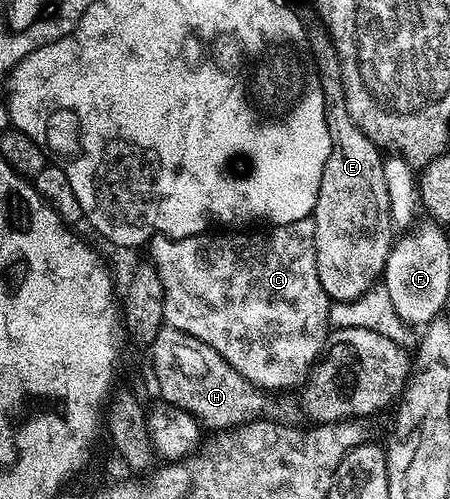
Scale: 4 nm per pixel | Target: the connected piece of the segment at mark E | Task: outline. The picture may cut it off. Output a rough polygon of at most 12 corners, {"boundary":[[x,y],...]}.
{"boundary":[[325,83],[322,196],[356,194],[356,292],[394,243],[385,157]]}

